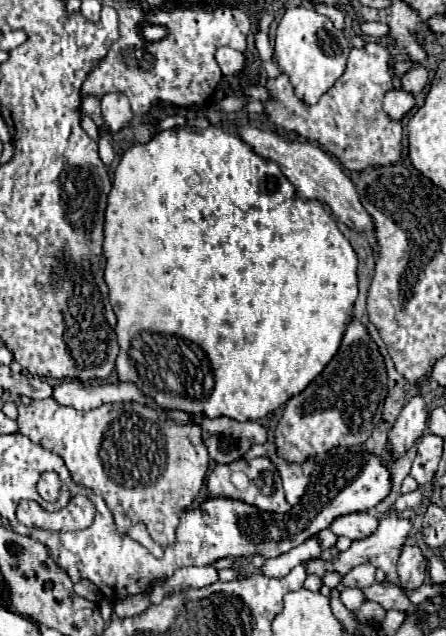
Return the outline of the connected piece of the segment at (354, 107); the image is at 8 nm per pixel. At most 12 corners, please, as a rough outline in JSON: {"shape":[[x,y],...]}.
{"shape":[[353,48],[315,106],[289,76],[265,84],[264,114],[349,172],[395,164],[401,124],[387,48]]}

